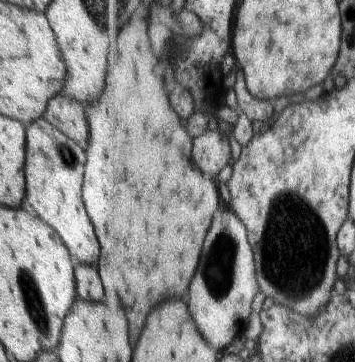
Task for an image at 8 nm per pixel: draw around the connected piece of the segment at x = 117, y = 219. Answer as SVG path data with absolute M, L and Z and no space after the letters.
M145 18L133 20L131 26L125 28L125 34L121 34L119 82L117 68L111 68L111 82L105 82L105 92L99 104L89 108L89 148L83 178L83 204L101 244L97 270L104 291L119 292L123 296L131 318L135 346L141 342L149 314L159 302L175 296L188 296L201 266L207 234L221 208L219 184L207 178L193 162L195 140L183 126L183 118L173 108L165 78L157 74L161 60L155 54L149 36L149 22Z

